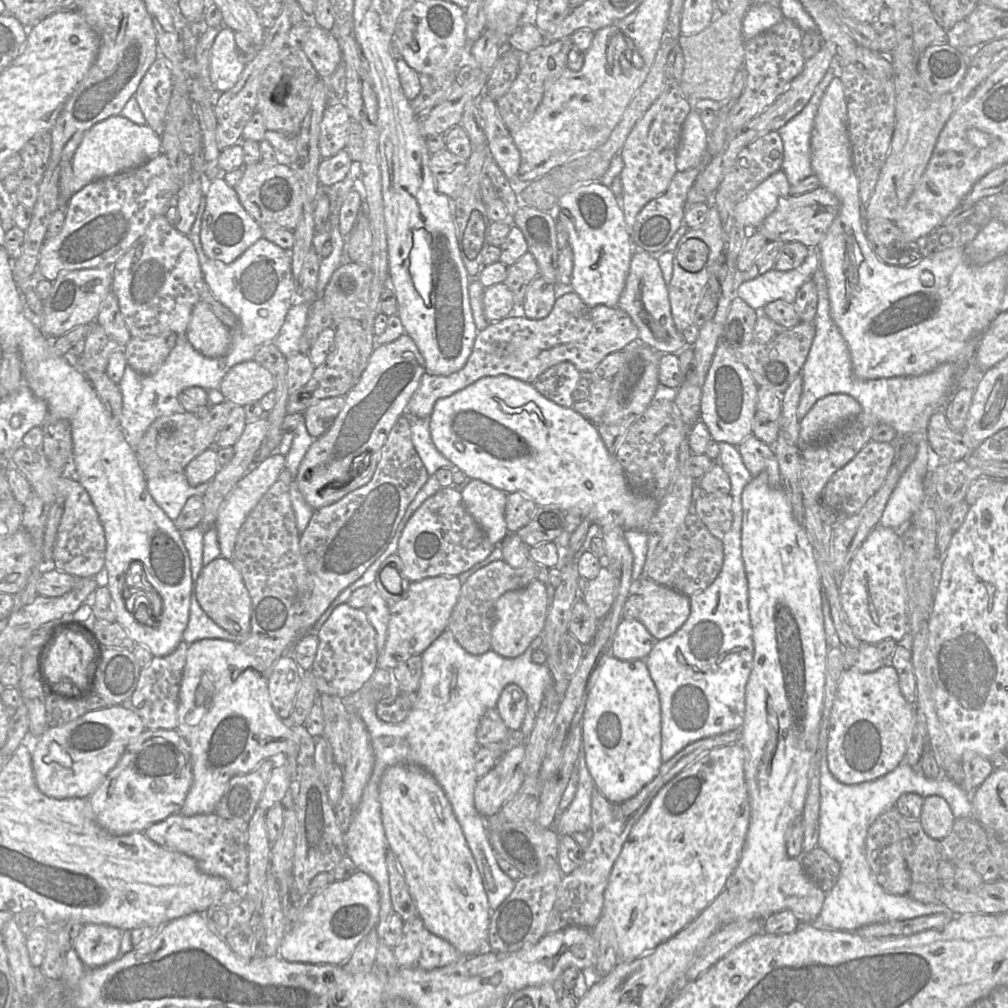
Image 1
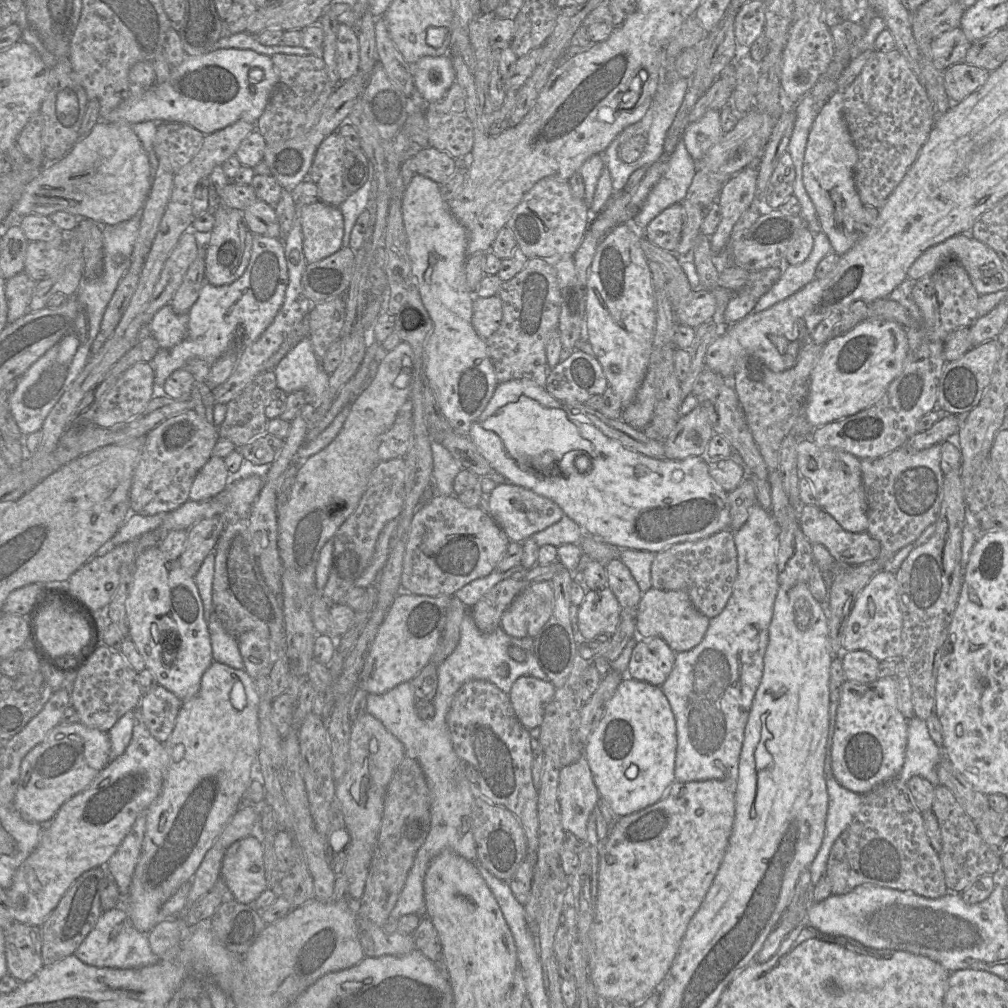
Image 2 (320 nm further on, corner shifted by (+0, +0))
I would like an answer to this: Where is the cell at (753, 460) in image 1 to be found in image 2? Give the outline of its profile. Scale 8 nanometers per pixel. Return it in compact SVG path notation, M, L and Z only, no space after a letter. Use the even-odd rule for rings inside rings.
M802 505L798 510L798 521L805 537L812 544L823 545L838 564L858 565L876 559L880 554L878 540L865 532L849 532L818 505Z

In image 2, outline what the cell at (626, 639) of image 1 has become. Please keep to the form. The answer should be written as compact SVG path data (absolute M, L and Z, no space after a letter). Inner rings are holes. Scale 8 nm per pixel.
M660 637L638 639L626 675L661 687L673 669L675 656L676 653Z

